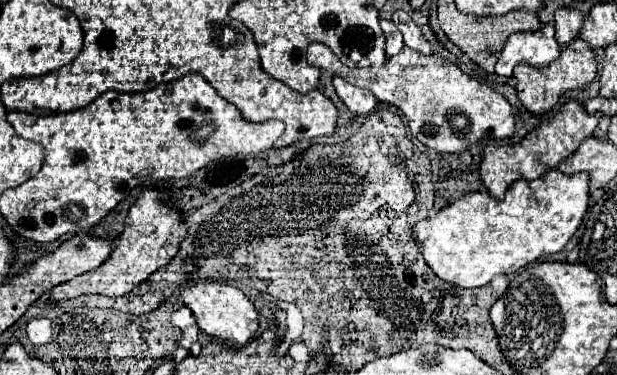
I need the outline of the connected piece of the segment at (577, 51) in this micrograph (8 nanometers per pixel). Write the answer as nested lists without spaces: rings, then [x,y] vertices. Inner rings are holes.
[[[575,38],[563,46],[561,56],[557,60],[553,60],[551,64],[547,64],[543,68],[533,68],[529,64],[517,64],[517,68],[513,70],[513,76],[517,82],[517,94],[519,94],[519,100],[523,102],[523,106],[533,114],[545,114],[559,102],[559,98],[567,90],[581,88],[597,76],[597,56],[585,40]]]

